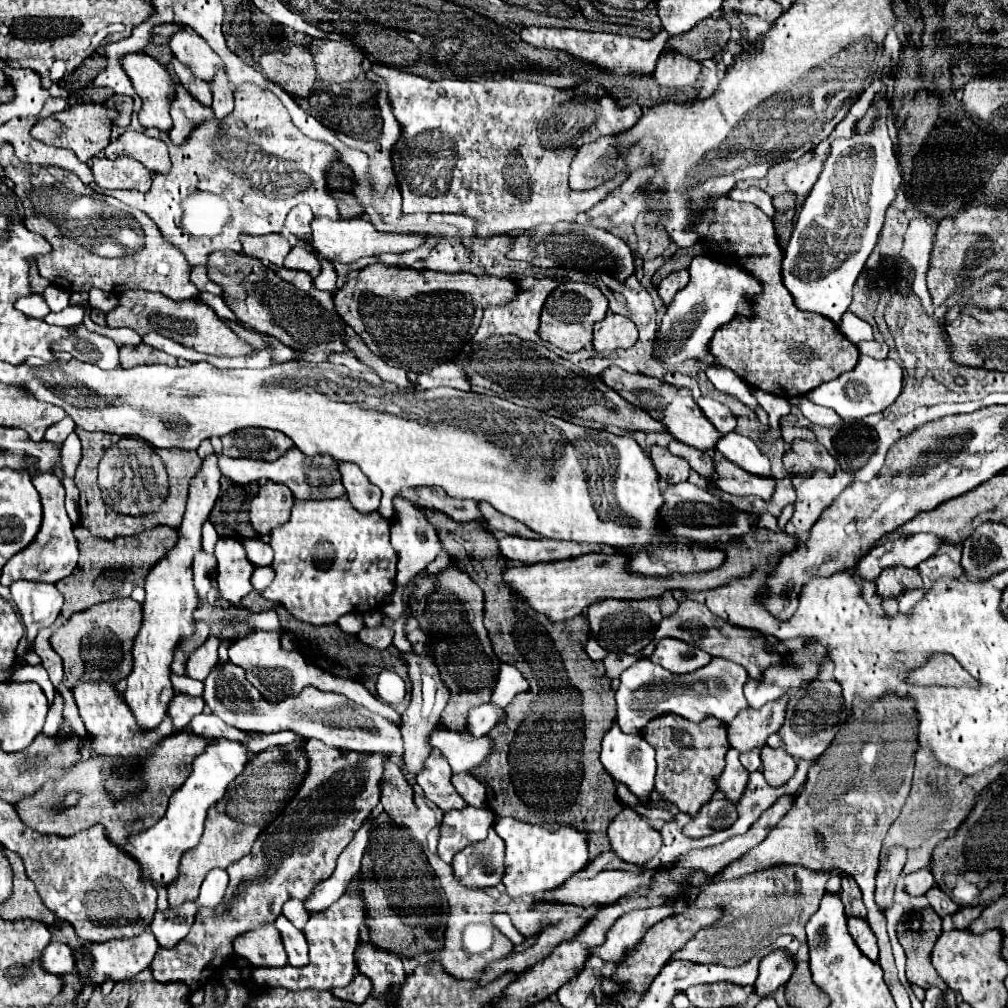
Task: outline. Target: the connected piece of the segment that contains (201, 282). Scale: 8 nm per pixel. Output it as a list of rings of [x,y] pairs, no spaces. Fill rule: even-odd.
[[[194,266],[194,268],[192,268],[192,274],[190,274],[190,280],[196,284],[196,288],[198,288],[200,292],[222,294],[220,286],[214,284],[212,280],[208,280],[208,276],[206,276],[206,268],[204,268],[204,266]]]

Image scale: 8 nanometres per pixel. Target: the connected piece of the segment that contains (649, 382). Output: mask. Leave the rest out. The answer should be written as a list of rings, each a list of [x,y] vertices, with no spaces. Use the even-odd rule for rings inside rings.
[[[610,366],[600,374],[600,380],[610,386],[612,390],[616,390],[624,400],[628,400],[630,404],[642,408],[644,412],[648,412],[652,418],[660,420],[662,424],[666,424],[668,430],[672,430],[672,436],[698,448],[698,450],[708,450],[716,446],[716,440],[722,438],[722,434],[716,432],[716,428],[706,420],[706,416],[702,416],[698,404],[692,398],[692,392],[688,388],[676,388],[664,380],[658,378],[650,378],[644,374],[630,374],[624,372],[618,366]]]

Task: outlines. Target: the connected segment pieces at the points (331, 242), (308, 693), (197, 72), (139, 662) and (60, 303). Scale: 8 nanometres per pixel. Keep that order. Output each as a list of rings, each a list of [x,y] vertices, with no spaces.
[[[354,218],[354,220],[312,220],[312,238],[310,244],[316,248],[318,254],[328,258],[330,262],[340,264],[352,264],[366,256],[380,256],[386,252],[402,254],[410,252],[414,248],[420,248],[426,242],[424,234],[400,234],[400,232],[378,232],[372,222]]]
[[[224,662],[212,666],[210,674],[204,680],[204,702],[210,706],[212,714],[224,720],[228,726],[252,732],[280,732],[280,730],[294,730],[306,738],[318,738],[328,746],[334,748],[350,748],[350,750],[366,750],[366,752],[386,752],[392,756],[394,762],[402,768],[406,780],[412,784],[412,776],[406,772],[402,764],[402,738],[398,726],[390,720],[370,712],[368,708],[348,700],[342,694],[322,692],[314,686],[306,686],[298,696],[298,704],[268,704],[260,692],[250,684],[246,678],[246,668]]]
[[[186,28],[170,38],[170,50],[174,56],[192,70],[192,74],[204,82],[212,82],[218,68],[226,70],[222,58],[208,46],[202,36],[198,36],[194,30]]]
[[[216,454],[204,458],[198,476],[190,480],[190,496],[184,520],[178,528],[178,542],[172,550],[166,552],[162,560],[158,560],[150,568],[144,578],[146,600],[142,604],[142,628],[134,638],[134,668],[126,678],[128,688],[124,692],[126,704],[130,704],[140,728],[156,728],[162,722],[168,702],[174,696],[174,688],[170,682],[170,664],[174,658],[174,650],[184,638],[194,636],[194,612],[202,606],[202,602],[192,582],[192,558],[202,550],[202,524],[208,520],[208,514],[220,494],[220,476],[222,474],[218,472]]]
[[[52,284],[43,292],[43,297],[50,311],[57,313],[69,304],[70,292]]]

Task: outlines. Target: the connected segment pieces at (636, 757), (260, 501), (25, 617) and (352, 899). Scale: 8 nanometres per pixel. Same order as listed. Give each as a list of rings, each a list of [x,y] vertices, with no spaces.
[[[614,722],[602,738],[602,764],[608,770],[608,774],[614,780],[624,782],[644,802],[644,806],[650,802],[650,794],[654,792],[652,786],[656,774],[656,760],[654,760],[654,748],[640,734],[626,734]]]
[[[266,480],[260,484],[258,494],[250,502],[250,522],[254,530],[264,536],[282,526],[290,518],[294,496],[288,486]]]
[[[18,580],[12,584],[12,600],[26,626],[28,650],[32,650],[32,640],[36,638],[36,632],[54,624],[62,610],[64,598],[54,584]]]
[[[360,874],[352,880],[350,884],[352,888],[352,896],[348,896],[348,892],[342,896],[342,900],[338,900],[338,904],[334,904],[334,908],[326,908],[326,912],[320,912],[318,916],[312,916],[306,922],[304,934],[308,940],[308,948],[310,948],[310,964],[316,968],[314,974],[300,974],[300,968],[288,966],[288,974],[286,974],[286,966],[282,968],[254,968],[252,970],[252,980],[258,986],[266,986],[266,988],[274,988],[274,986],[282,986],[286,990],[330,990],[330,988],[342,988],[346,986],[354,974],[356,974],[356,964],[354,964],[354,944],[358,944],[358,936],[362,936],[362,940],[368,940],[368,928],[364,924],[364,904],[360,898]]]

